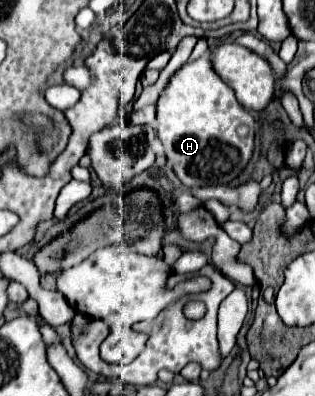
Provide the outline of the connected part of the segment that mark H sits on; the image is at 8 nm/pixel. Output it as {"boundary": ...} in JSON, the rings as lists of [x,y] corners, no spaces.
{"boundary":[[[209,53],[177,69],[155,107],[159,121],[157,137],[165,147],[165,157],[175,163],[173,171],[185,187],[229,183],[249,163],[255,147],[255,119],[239,105],[233,89],[213,73]]]}

